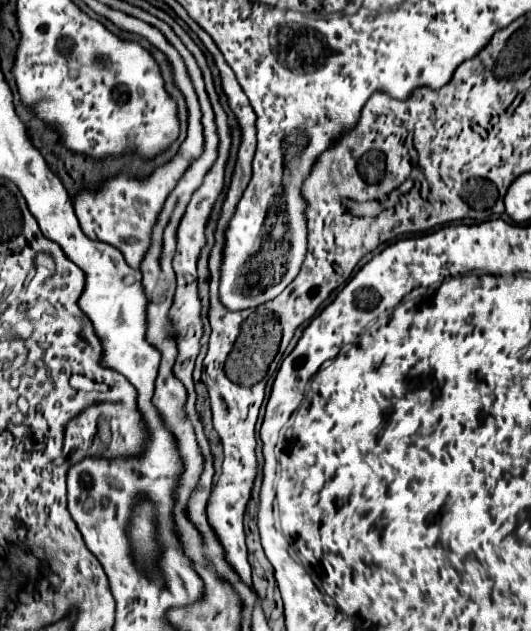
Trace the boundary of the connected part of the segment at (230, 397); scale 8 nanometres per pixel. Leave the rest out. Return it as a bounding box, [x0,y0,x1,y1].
[203,289,269,585]

